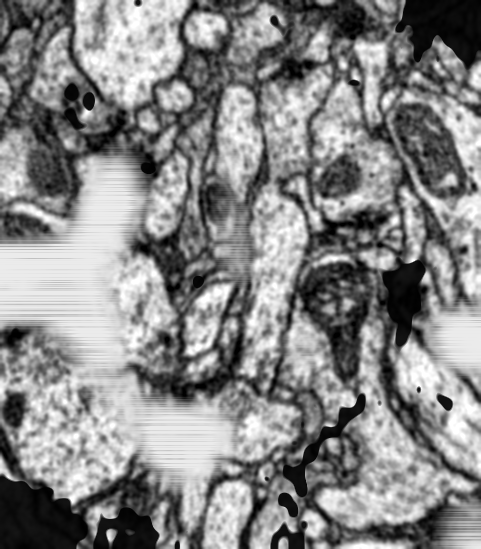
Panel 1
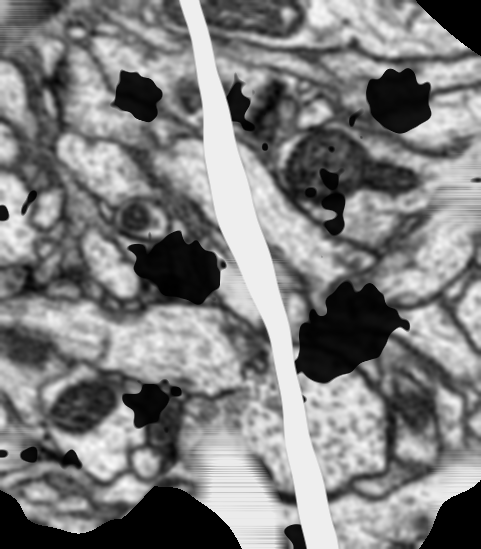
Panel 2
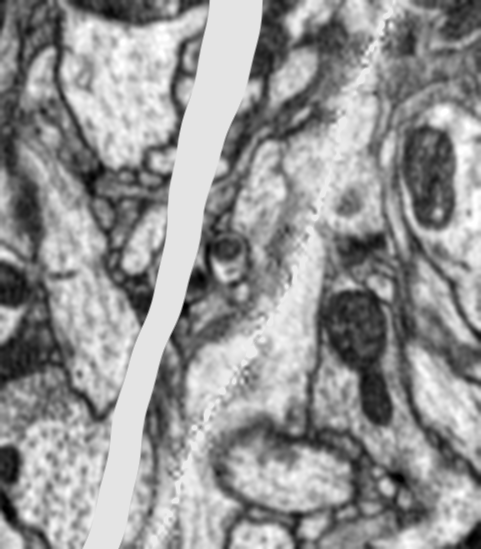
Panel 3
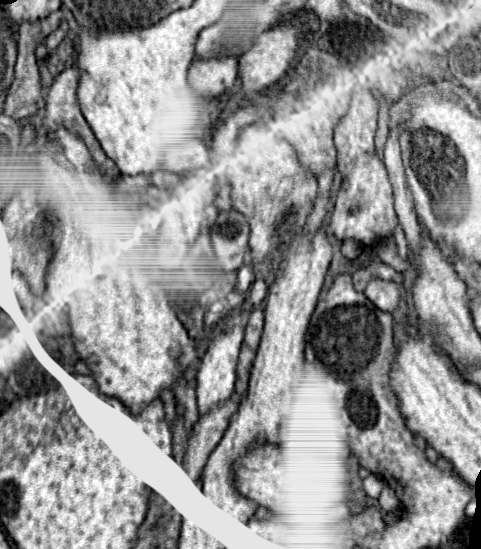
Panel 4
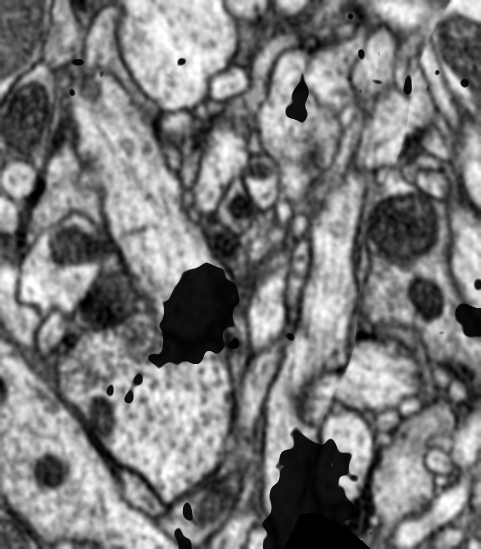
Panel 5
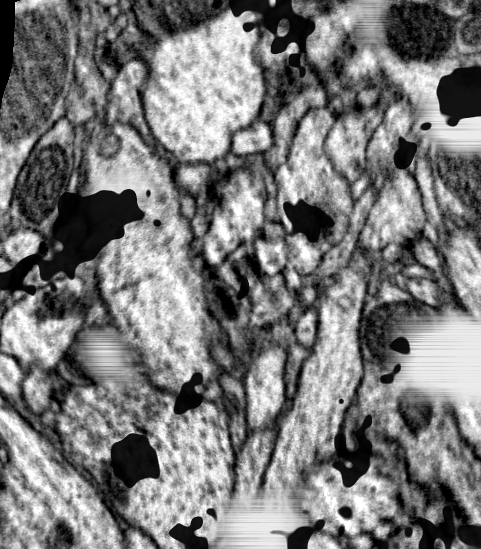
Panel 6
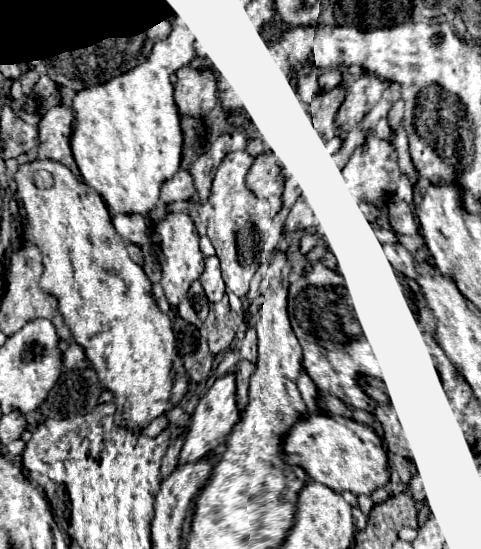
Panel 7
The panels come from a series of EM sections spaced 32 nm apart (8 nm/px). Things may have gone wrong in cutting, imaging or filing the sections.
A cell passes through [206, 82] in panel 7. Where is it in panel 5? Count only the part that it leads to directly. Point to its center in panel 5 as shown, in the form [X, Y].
[248, 1]

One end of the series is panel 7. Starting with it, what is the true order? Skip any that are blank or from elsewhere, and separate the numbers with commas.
7, 6, 5, 4, 3, 2, 1

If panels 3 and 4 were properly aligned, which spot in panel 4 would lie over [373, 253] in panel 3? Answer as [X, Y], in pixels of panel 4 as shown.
[381, 257]

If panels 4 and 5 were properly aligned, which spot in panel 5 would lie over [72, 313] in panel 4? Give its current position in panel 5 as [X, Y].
[126, 257]

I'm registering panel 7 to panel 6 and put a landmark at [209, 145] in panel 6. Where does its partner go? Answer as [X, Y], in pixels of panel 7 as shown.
[139, 194]

